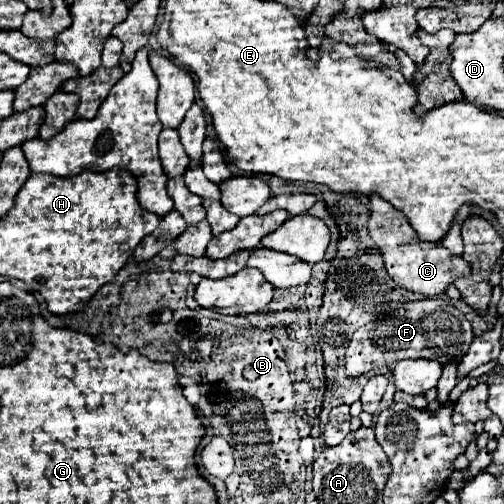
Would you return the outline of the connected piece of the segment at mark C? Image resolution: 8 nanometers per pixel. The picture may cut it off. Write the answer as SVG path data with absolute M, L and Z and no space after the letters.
M376 195L376 197L370 197L370 205L372 205L370 221L368 221L370 237L374 239L376 249L384 257L384 267L386 267L388 275L394 279L394 283L398 287L432 299L440 293L446 293L446 289L458 277L470 275L470 265L462 257L452 255L448 249L444 249L440 245L428 245L426 241L420 241L418 233L412 229L408 219L400 211L392 209L392 205L388 205L388 201L384 201L382 197Z

